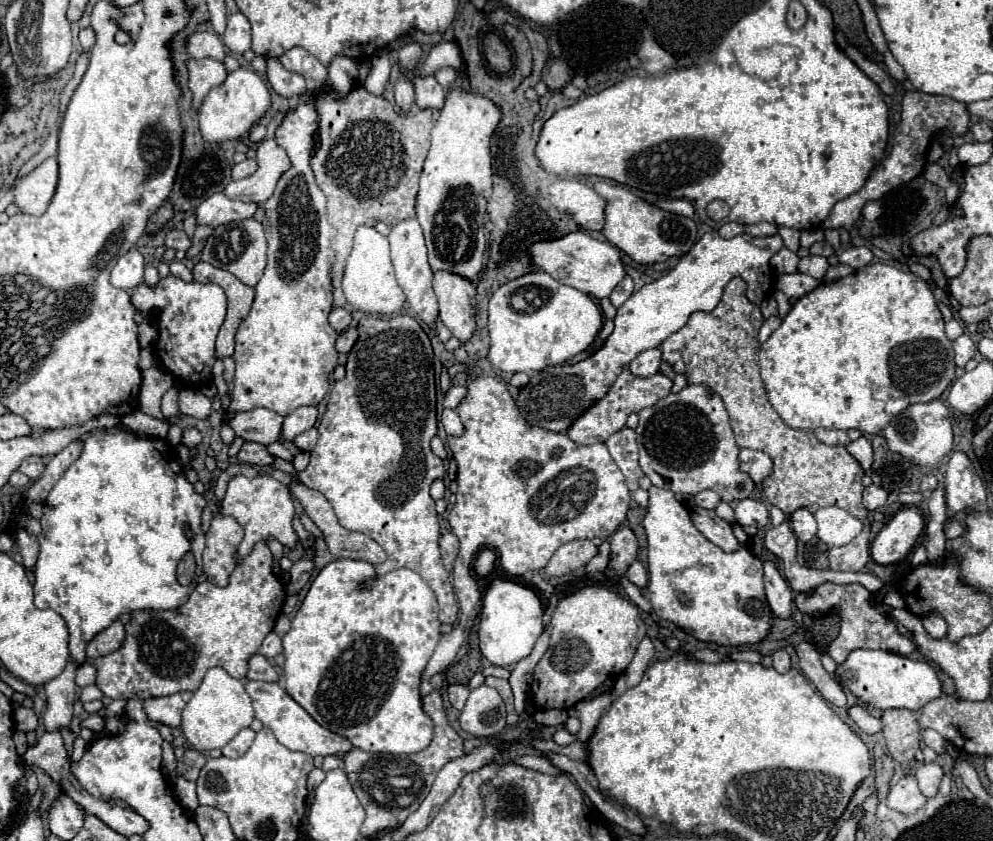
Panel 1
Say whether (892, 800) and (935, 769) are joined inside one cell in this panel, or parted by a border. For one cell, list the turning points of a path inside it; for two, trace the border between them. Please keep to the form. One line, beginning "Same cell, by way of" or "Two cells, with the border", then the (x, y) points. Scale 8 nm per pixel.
Two cells, with the border (913, 772), (915, 778), (917, 779), (919, 790), (921, 790), (923, 796), (926, 796), (928, 799)

